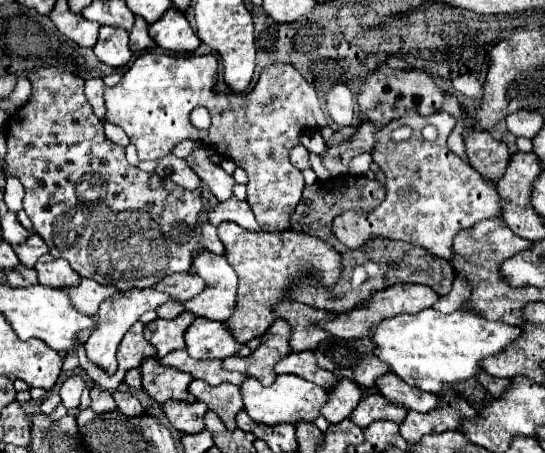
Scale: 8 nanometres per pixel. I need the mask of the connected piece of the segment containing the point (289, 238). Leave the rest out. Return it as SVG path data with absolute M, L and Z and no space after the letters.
M223 223L217 225L219 239L225 247L225 259L233 265L239 287L237 287L237 309L235 315L231 315L225 325L231 329L231 335L239 343L247 343L253 337L263 335L271 321L271 305L281 301L285 297L285 291L289 285L293 285L295 277L301 275L317 275L321 277L321 283L331 287L339 279L339 253L331 249L321 239L295 233L295 231L283 231L283 233L265 233L265 231L243 231L243 227L235 223Z

